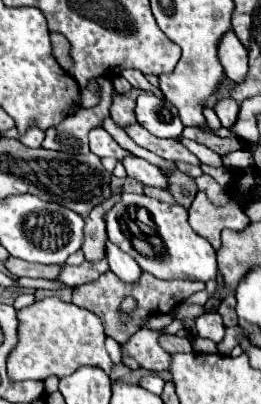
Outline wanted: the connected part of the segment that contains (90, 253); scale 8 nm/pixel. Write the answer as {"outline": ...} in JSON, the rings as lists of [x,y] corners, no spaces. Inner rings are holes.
{"outline":[[[114,194],[108,202],[102,202],[100,206],[96,206],[96,210],[92,210],[86,216],[86,228],[84,228],[86,240],[84,240],[82,252],[88,262],[98,262],[104,258],[104,242],[108,236],[106,236],[106,226],[104,226],[102,216],[104,216],[104,210],[108,210],[108,206],[112,206],[116,196],[118,194]]]}

